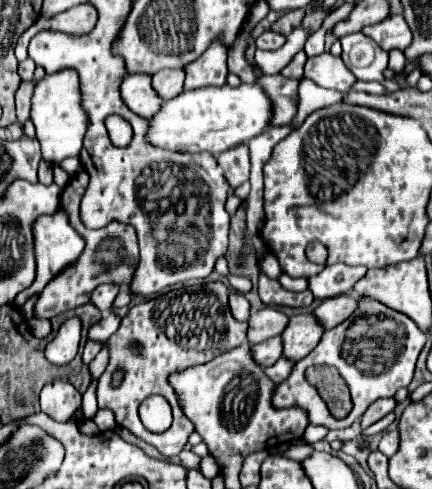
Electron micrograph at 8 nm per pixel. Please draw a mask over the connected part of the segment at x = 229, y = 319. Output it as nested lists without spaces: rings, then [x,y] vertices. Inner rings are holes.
[[[207,282],[199,286],[171,290],[153,300],[133,306],[129,314],[121,320],[119,330],[107,340],[109,364],[97,384],[99,408],[109,408],[111,412],[115,412],[115,420],[119,426],[129,428],[135,436],[153,444],[165,458],[177,456],[187,444],[189,436],[195,432],[191,420],[183,412],[179,412],[177,396],[167,378],[173,372],[181,372],[193,364],[205,364],[247,340],[247,322],[237,322],[233,318],[233,314],[229,312],[227,296],[229,290],[223,282]],[[133,342],[141,346],[139,354],[133,354],[127,348],[133,346]],[[117,368],[125,368],[125,380],[119,388],[111,388],[111,374]],[[153,394],[165,396],[173,408],[173,426],[163,434],[153,434],[145,430],[137,414],[139,404]]]

